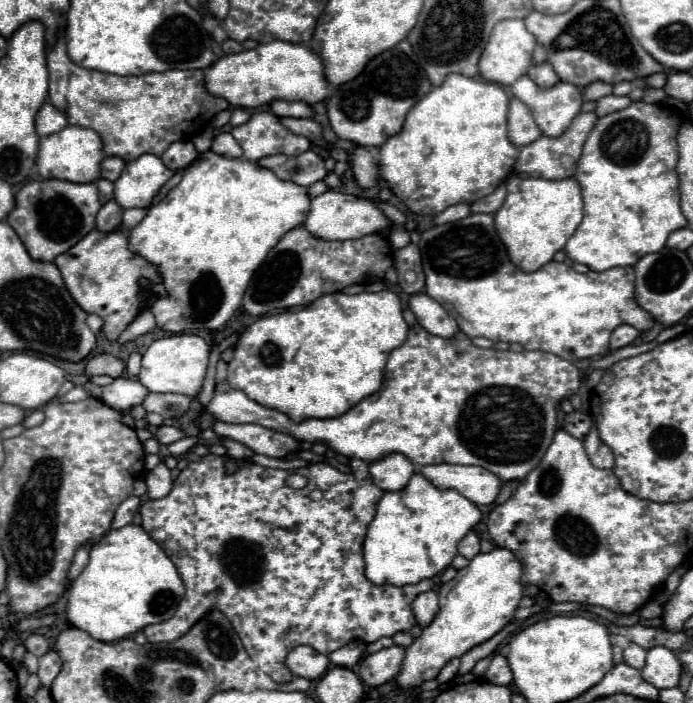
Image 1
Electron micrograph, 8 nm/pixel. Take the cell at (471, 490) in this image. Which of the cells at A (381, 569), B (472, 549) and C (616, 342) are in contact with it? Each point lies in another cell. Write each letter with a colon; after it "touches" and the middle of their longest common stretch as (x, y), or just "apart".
A: touches (448, 488)
B: apart
C: apart

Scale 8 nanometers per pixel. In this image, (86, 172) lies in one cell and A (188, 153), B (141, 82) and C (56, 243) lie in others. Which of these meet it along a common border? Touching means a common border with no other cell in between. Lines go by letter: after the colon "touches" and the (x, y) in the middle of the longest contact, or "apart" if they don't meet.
A: apart
B: touches (95, 131)
C: touches (66, 179)

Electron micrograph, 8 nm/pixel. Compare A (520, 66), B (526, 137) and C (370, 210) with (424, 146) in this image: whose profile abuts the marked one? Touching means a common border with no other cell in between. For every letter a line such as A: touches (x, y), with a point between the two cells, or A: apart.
A: touches (488, 81)
B: touches (511, 140)
C: apart

